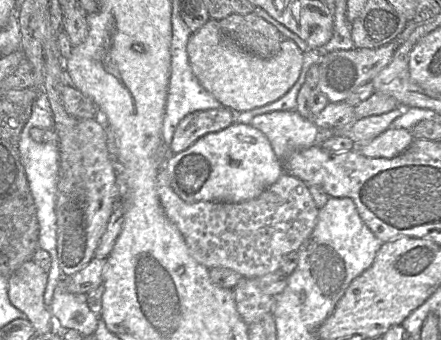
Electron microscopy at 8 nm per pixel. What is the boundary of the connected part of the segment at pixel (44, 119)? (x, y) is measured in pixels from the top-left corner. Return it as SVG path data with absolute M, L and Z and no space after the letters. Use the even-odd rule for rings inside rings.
M41 93L34 101L31 115L22 129L19 140L20 160L24 167L29 188L34 199L37 219L39 223L38 247L47 251L51 258L51 266L48 272L47 284L44 292L44 302L47 307L50 306L54 290L60 280L62 280L62 271L57 255L57 216L56 199L57 183L59 177L59 138L54 130L54 121L50 111L45 105L45 98ZM33 128L42 129L43 142L38 143L32 139L30 132Z

